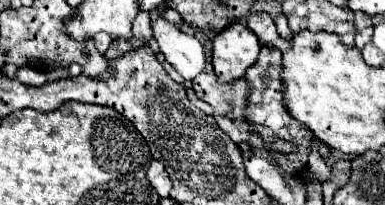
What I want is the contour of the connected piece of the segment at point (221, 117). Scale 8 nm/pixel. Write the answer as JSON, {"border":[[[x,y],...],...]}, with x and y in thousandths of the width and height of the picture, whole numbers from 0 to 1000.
{"border":[[[506,151],[506,180],[522,200],[527,239],[532,239],[532,268],[538,268],[538,307],[532,307],[532,346],[522,366],[512,366],[501,385],[501,444],[512,454],[512,473],[532,502],[543,502],[553,522],[553,580],[564,600],[564,620],[574,639],[584,639],[605,698],[626,707],[626,698],[647,698],[657,727],[668,717],[688,717],[688,698],[678,688],[678,668],[668,668],[662,649],[652,649],[652,610],[636,590],[636,512],[642,512],[642,454],[647,454],[647,405],[636,385],[616,385],[605,405],[569,405],[558,356],[553,356],[553,327],[548,327],[548,190],[522,161],[522,151]]]}

